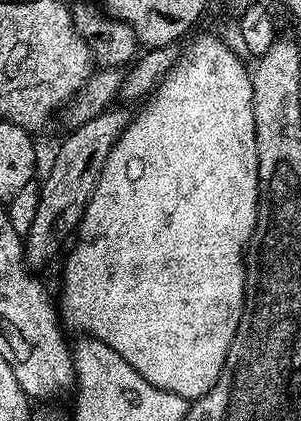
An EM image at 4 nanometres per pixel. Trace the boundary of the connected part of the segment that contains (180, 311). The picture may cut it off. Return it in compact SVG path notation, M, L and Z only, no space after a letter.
M218 35L200 36L192 45L183 49L176 65L156 85L154 94L147 97L144 109L133 115L124 132L106 158L106 166L100 175L98 186L90 198L80 220L80 241L72 248L64 264L64 289L58 296L58 312L69 329L77 328L80 334L93 340L106 342L110 350L118 350L134 370L146 382L167 392L178 394L186 401L202 398L218 382L226 354L244 309L244 253L256 225L258 202L258 150L254 134L254 110L252 109L252 77L245 61L240 60Z

